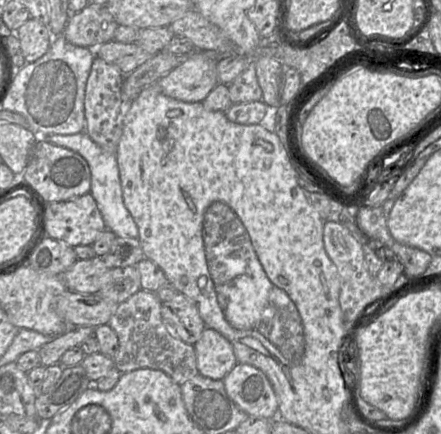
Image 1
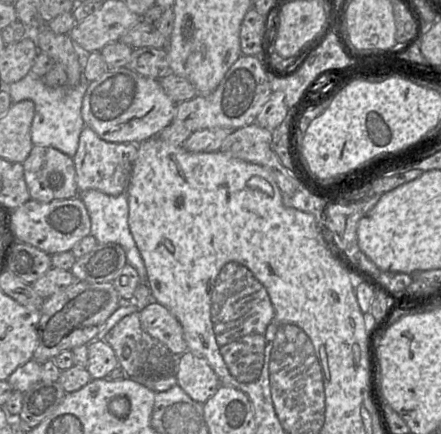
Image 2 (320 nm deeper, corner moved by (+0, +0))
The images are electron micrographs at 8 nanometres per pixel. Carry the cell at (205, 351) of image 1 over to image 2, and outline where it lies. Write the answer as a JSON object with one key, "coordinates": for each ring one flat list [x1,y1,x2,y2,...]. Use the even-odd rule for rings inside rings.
{"coordinates":[[190,351,178,357,177,384,194,401,205,403,221,386,208,362]]}

